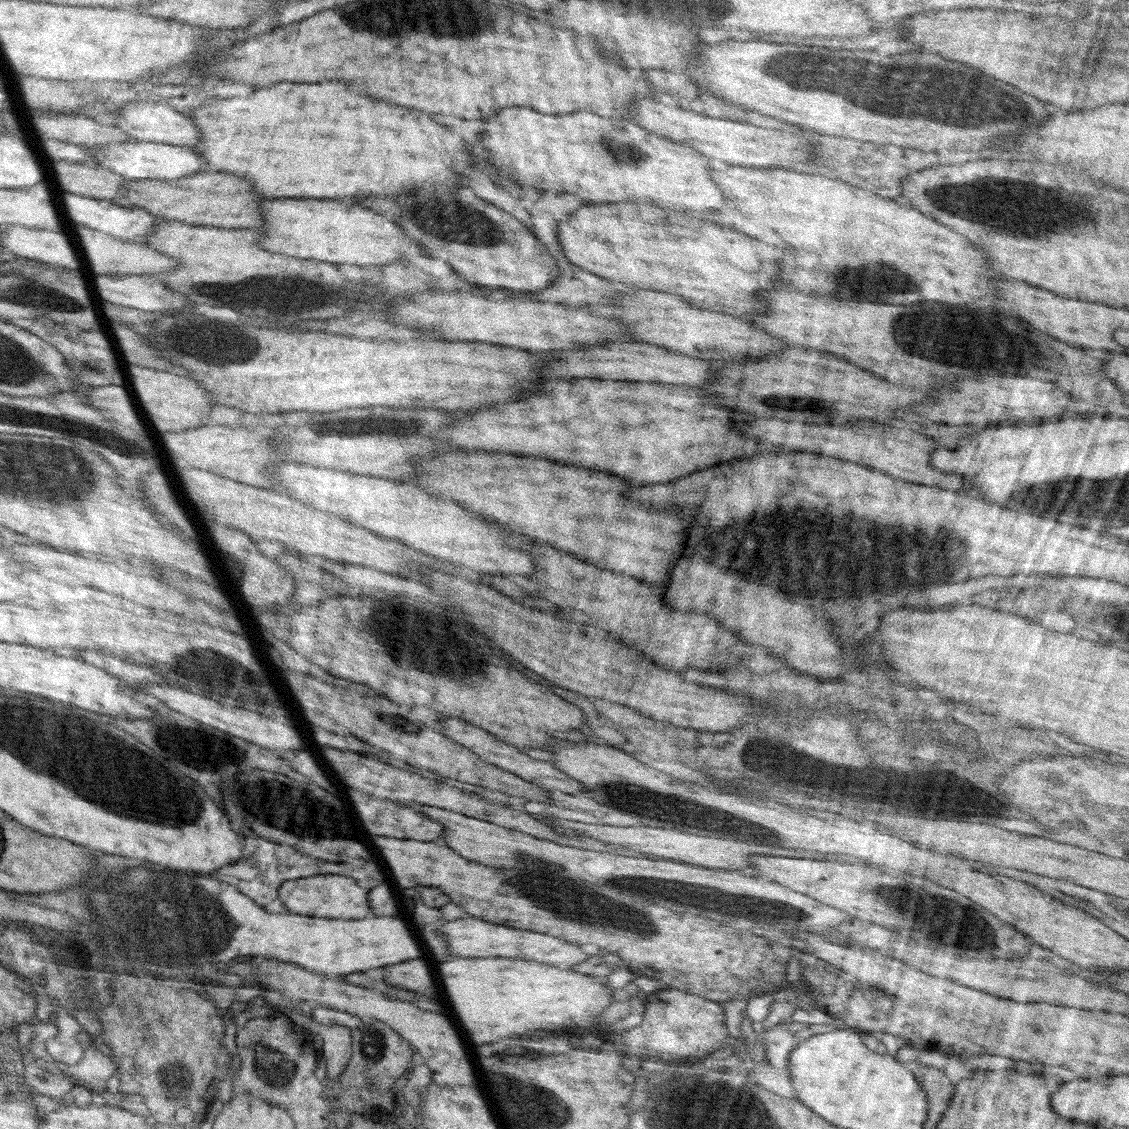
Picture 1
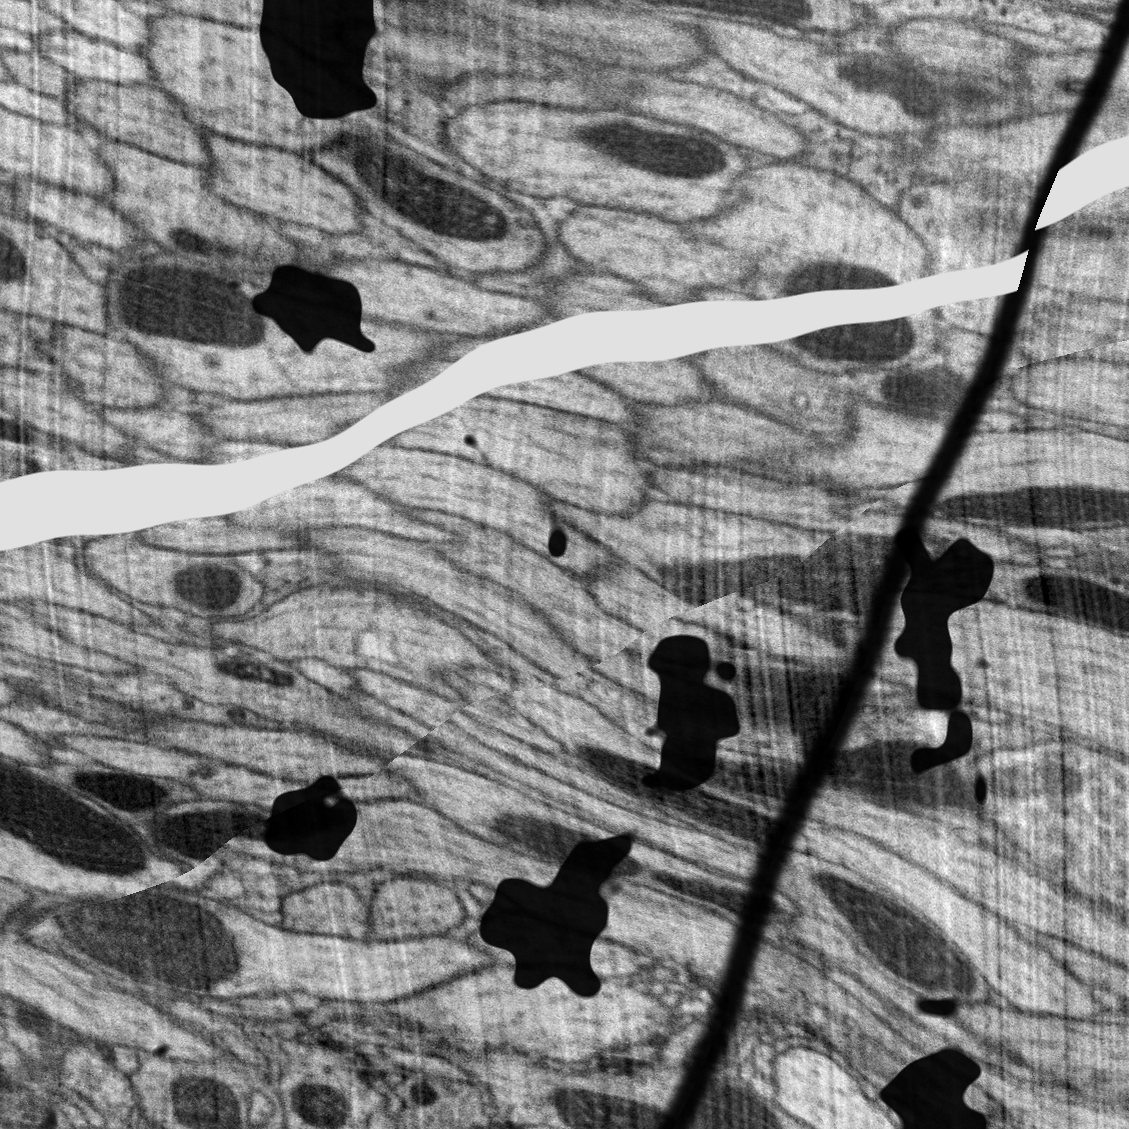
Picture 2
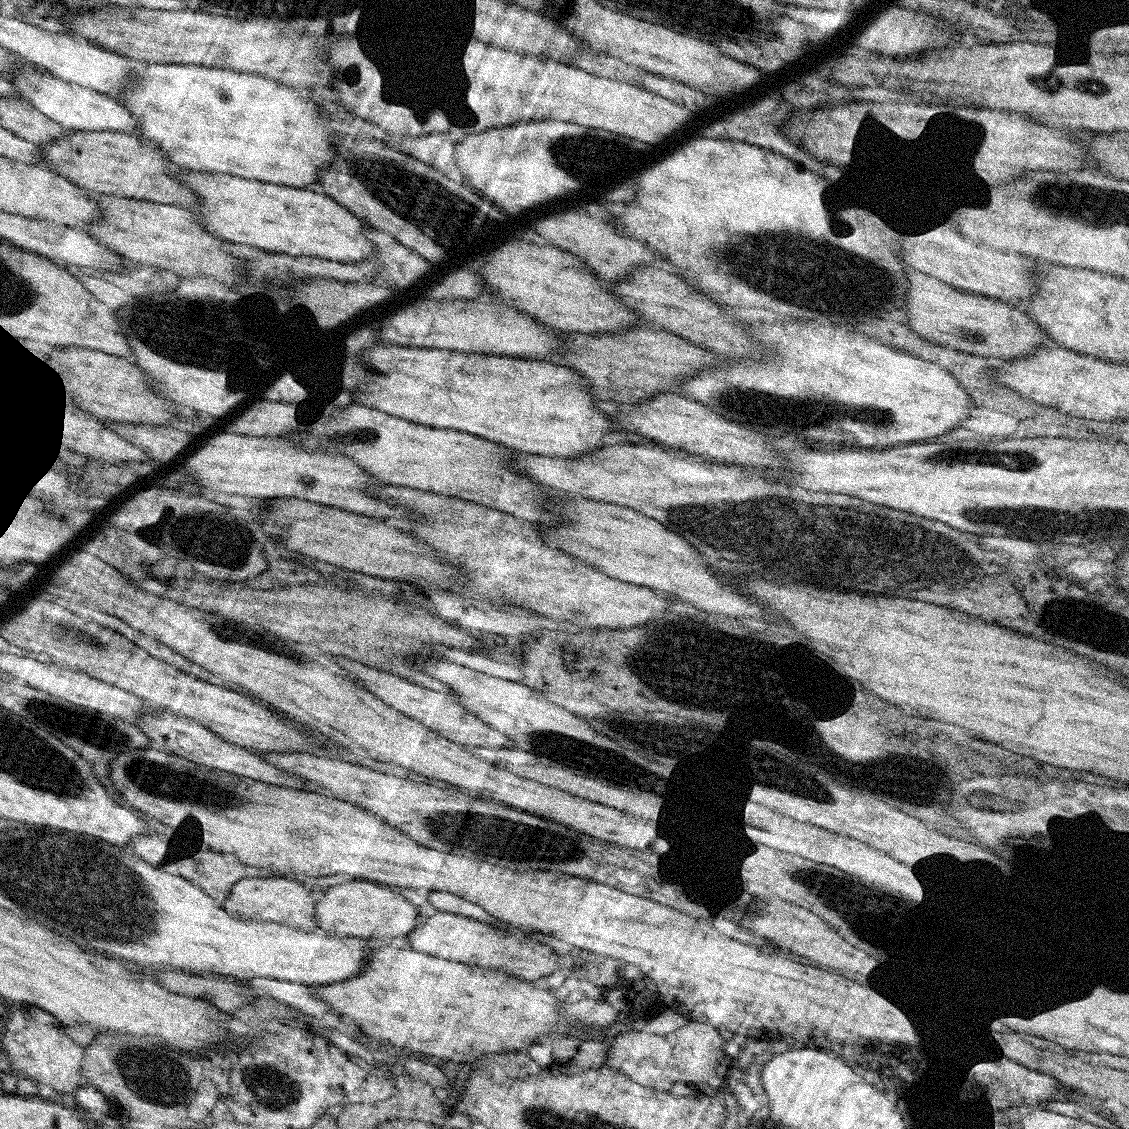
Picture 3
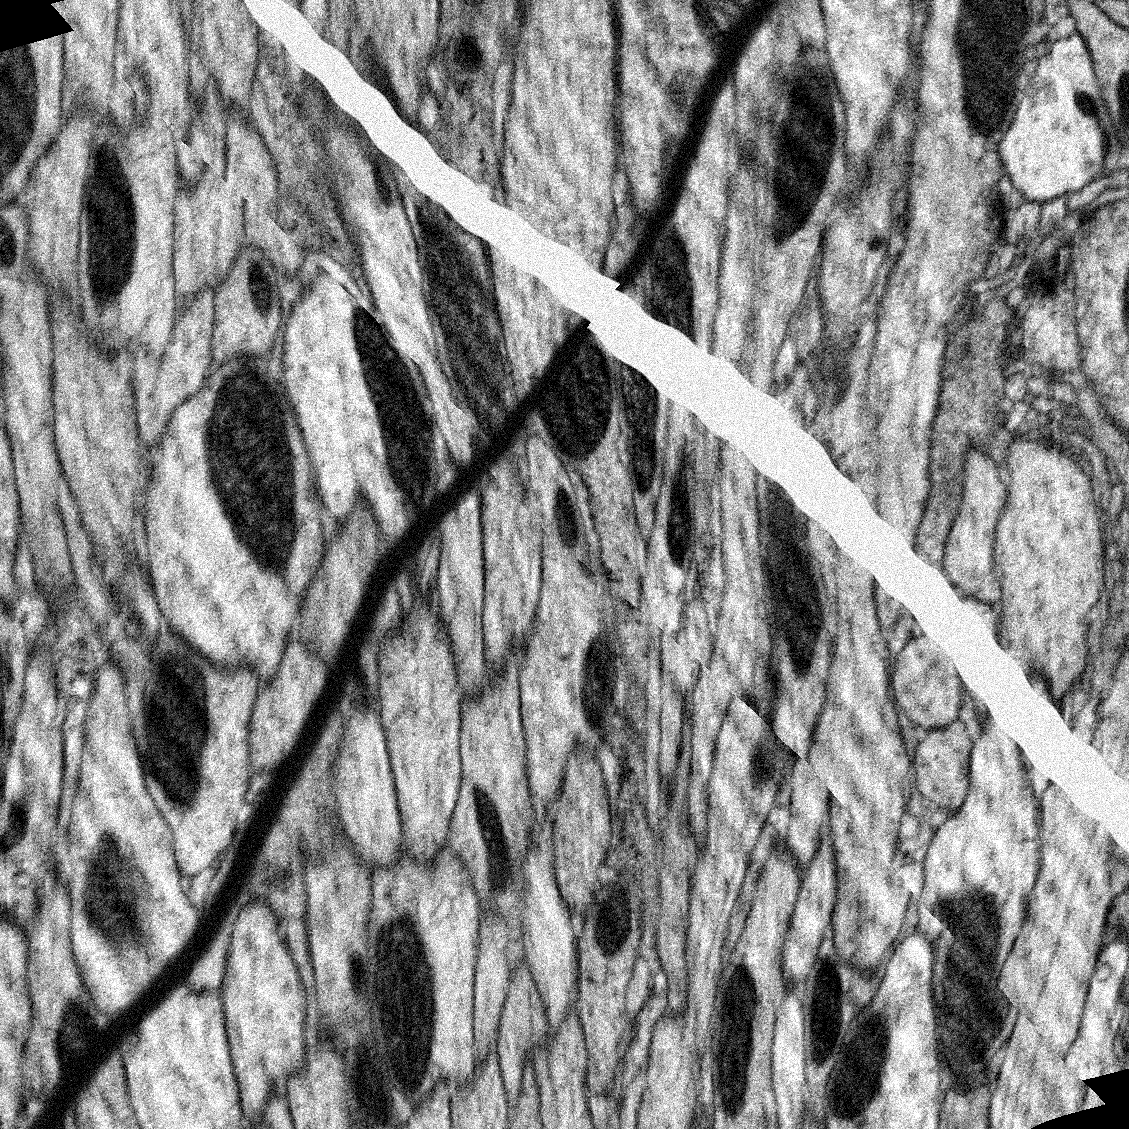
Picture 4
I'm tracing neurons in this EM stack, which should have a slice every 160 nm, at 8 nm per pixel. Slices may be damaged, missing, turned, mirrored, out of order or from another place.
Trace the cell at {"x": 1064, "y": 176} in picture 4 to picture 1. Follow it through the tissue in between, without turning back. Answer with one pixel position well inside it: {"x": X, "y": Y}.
{"x": 870, "y": 1093}

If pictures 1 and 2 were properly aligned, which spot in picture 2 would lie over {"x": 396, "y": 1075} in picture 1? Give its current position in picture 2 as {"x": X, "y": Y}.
{"x": 455, "y": 1110}

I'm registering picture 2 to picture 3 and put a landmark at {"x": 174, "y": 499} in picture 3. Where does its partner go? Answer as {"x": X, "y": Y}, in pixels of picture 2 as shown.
{"x": 161, "y": 558}

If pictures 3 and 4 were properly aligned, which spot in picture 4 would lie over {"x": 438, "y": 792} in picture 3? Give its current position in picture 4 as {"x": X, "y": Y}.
{"x": 758, "y": 621}

